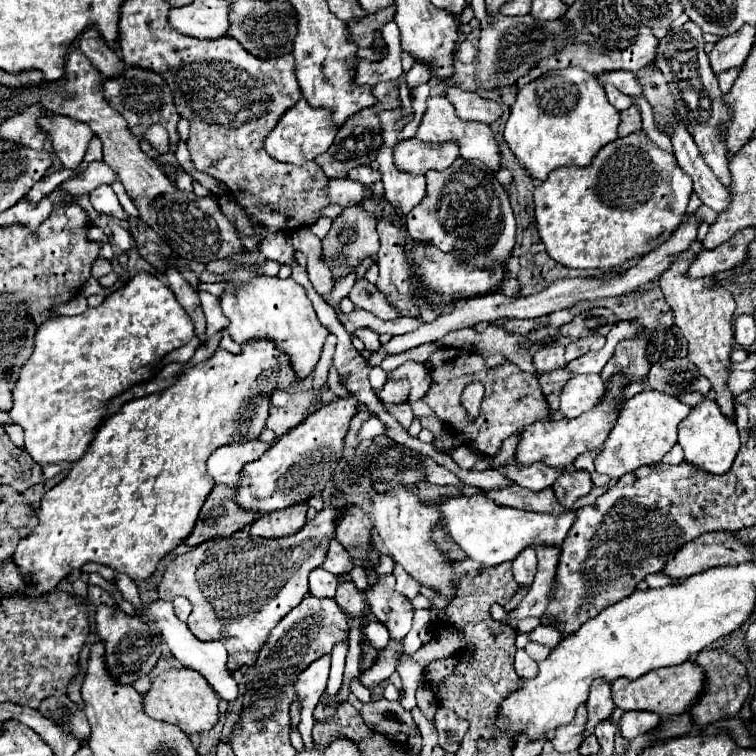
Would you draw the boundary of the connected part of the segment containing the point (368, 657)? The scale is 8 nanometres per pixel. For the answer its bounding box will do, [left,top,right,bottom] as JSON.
[361,640,379,672]

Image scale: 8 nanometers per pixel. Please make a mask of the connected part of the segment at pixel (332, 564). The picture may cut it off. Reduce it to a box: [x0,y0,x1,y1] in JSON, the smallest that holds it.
[323,540,353,576]

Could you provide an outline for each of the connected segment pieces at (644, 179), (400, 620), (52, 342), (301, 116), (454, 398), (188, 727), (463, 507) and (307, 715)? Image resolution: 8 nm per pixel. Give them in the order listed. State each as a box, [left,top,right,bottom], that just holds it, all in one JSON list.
[[535,130,693,270],[365,574,413,640],[9,272,193,464],[265,98,335,164],[421,348,549,456],[143,668,219,734],[437,490,577,566],[297,654,331,748]]

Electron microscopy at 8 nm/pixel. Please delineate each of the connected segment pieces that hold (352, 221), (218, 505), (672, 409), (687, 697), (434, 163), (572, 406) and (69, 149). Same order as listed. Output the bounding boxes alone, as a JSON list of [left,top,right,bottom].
[[323,204,379,280],[183,486,257,548],[595,390,691,480],[611,662,703,716],[393,138,459,174],[559,374,605,418],[37,114,93,170]]

